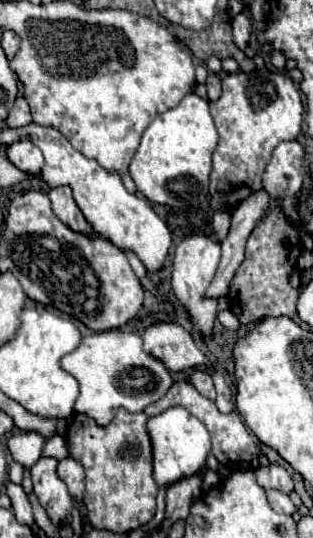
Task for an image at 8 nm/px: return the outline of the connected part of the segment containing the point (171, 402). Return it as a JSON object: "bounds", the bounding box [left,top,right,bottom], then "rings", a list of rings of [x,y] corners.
{"bounds":[145,381,259,471],"rings":[[[175,381],[173,387],[167,391],[167,395],[163,399],[159,399],[157,403],[151,403],[145,413],[149,417],[159,415],[161,411],[169,409],[169,407],[185,407],[189,413],[193,413],[197,419],[201,419],[201,423],[207,427],[207,431],[211,433],[211,443],[213,443],[213,455],[217,457],[217,461],[223,467],[233,467],[229,471],[255,471],[259,467],[259,447],[257,447],[256,439],[250,435],[245,429],[245,423],[241,419],[241,415],[237,411],[231,413],[221,413],[215,403],[211,399],[205,399],[191,383],[187,381]]]}

